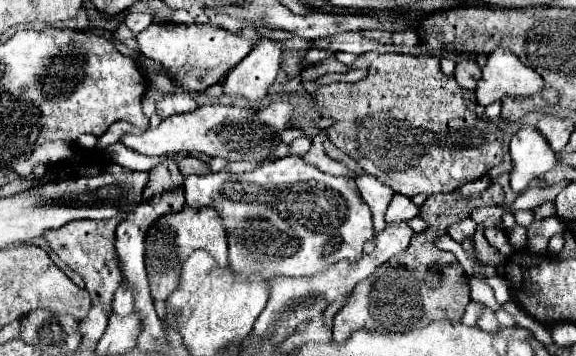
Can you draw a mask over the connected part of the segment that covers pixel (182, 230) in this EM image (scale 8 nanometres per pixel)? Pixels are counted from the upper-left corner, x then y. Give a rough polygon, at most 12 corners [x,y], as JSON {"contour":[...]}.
{"contour":[[184,207],[146,235],[156,301],[180,283],[194,249],[228,267],[228,241],[214,209]]}

